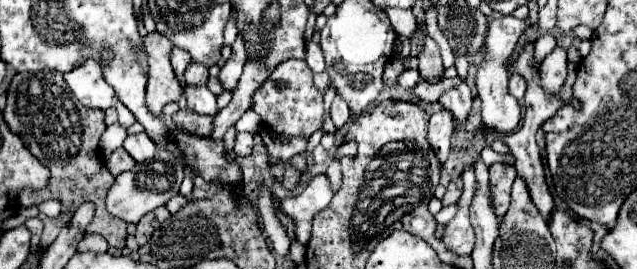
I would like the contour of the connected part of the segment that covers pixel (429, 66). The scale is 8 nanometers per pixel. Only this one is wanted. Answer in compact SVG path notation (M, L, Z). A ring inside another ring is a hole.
M426 37L424 41L424 51L418 55L420 59L420 75L426 83L440 83L444 79L444 65L442 65L442 59L440 59L440 49L436 45L434 39Z

